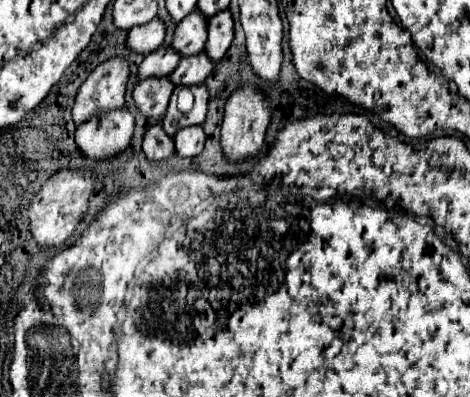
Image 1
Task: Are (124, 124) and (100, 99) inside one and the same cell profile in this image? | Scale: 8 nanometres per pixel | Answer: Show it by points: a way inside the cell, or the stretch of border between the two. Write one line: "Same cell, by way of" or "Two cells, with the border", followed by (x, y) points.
Two cells, with the border (77, 125), (113, 111), (120, 111), (126, 107)

